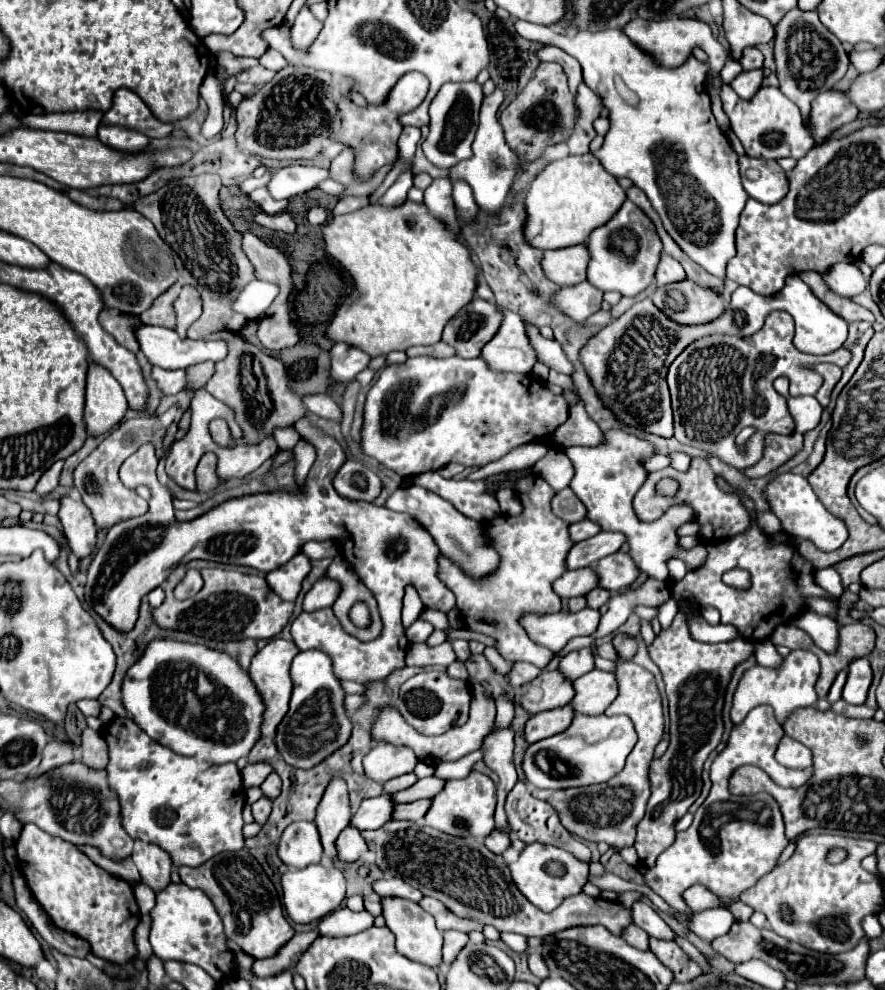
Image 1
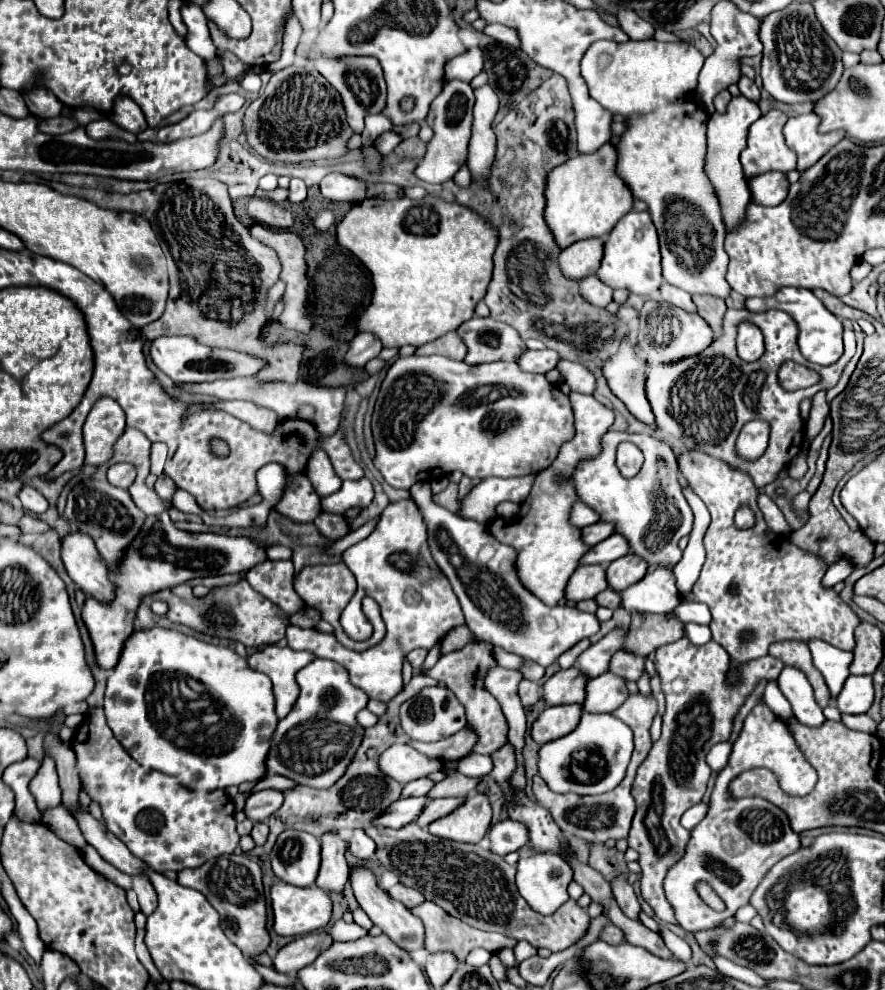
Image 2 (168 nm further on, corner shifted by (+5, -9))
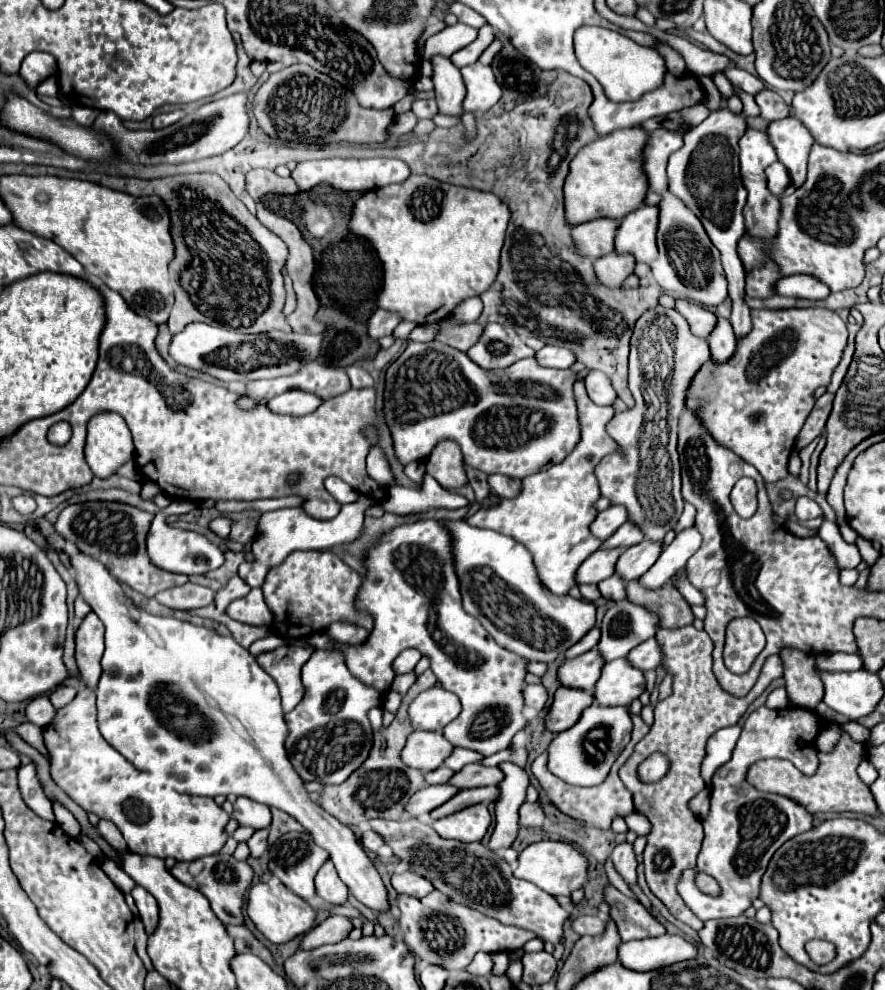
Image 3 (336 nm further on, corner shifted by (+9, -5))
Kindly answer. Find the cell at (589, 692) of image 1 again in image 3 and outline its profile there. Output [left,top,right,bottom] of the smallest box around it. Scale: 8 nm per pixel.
[593,659,645,707]

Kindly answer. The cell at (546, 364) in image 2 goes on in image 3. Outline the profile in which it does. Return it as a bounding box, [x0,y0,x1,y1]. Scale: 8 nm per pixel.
[535,345,575,369]

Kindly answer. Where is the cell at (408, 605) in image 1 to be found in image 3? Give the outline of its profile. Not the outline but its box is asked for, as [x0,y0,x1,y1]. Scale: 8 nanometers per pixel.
[383,691,401,713]

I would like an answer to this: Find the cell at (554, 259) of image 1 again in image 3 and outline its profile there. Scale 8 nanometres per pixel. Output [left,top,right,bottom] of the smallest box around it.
[571,219,617,259]

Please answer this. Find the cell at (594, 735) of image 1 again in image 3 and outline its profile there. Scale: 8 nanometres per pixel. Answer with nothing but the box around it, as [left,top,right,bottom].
[547,703,631,787]

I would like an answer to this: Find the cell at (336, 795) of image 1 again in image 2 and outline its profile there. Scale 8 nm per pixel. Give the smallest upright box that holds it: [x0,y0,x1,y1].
[315,833,349,893]

